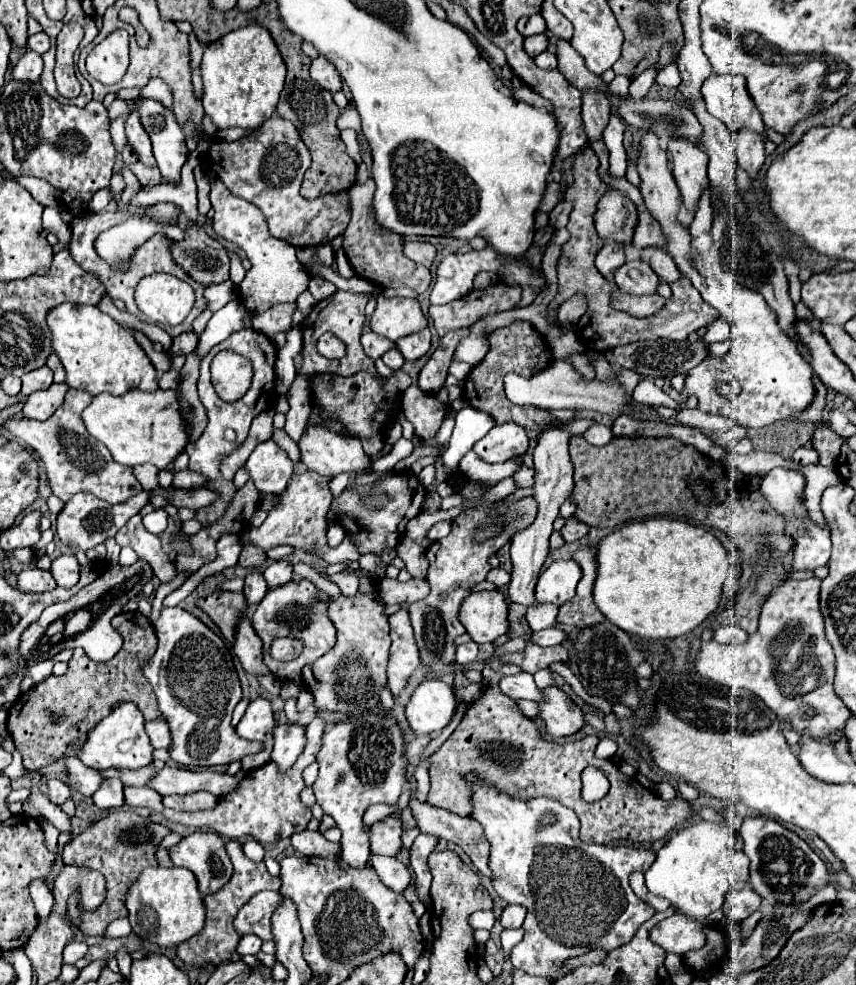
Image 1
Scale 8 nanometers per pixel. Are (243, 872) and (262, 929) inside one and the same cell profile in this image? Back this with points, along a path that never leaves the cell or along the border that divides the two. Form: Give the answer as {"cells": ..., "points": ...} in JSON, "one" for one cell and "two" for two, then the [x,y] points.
{"cells":"two","points":[[242,936],[234,927],[234,919],[240,912],[240,909],[260,891],[279,891]]}

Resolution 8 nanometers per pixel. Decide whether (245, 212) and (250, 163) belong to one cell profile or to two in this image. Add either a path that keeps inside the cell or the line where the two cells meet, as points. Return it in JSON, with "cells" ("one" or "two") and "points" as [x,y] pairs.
{"cells":"two","points":[[208,173],[214,174],[215,178],[222,181],[234,195],[243,197],[246,201],[256,205],[264,214],[272,237],[285,241],[297,248]]}

